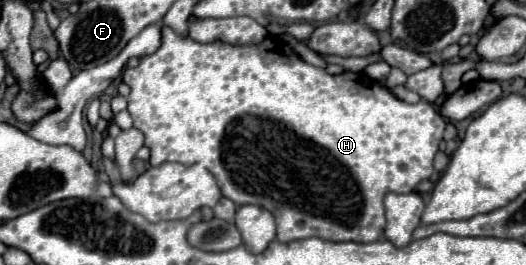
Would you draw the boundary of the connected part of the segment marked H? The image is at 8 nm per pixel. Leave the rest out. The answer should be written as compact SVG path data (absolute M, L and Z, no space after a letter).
M163 26L163 46L147 56L141 58L137 68L127 68L123 72L123 82L131 86L131 94L127 98L129 114L133 118L133 126L139 128L145 134L145 146L151 150L151 166L161 166L163 162L181 162L181 164L195 164L203 162L209 166L209 172L219 182L219 188L225 198L233 200L237 206L255 204L265 210L271 210L275 216L275 240L279 242L293 242L303 238L323 238L331 242L359 242L359 244L371 244L371 242L385 242L385 209L383 198L389 192L413 192L415 186L421 180L427 180L433 174L433 158L439 150L439 142L443 138L443 118L435 110L431 102L417 102L407 104L385 86L379 86L375 80L367 78L363 80L363 74L355 72L343 72L337 76L327 74L321 68L315 68L301 60L293 48L281 40L279 36L267 36L265 42L257 46L229 46L223 42L213 44L199 44L191 38L183 38L175 34L169 26Z

